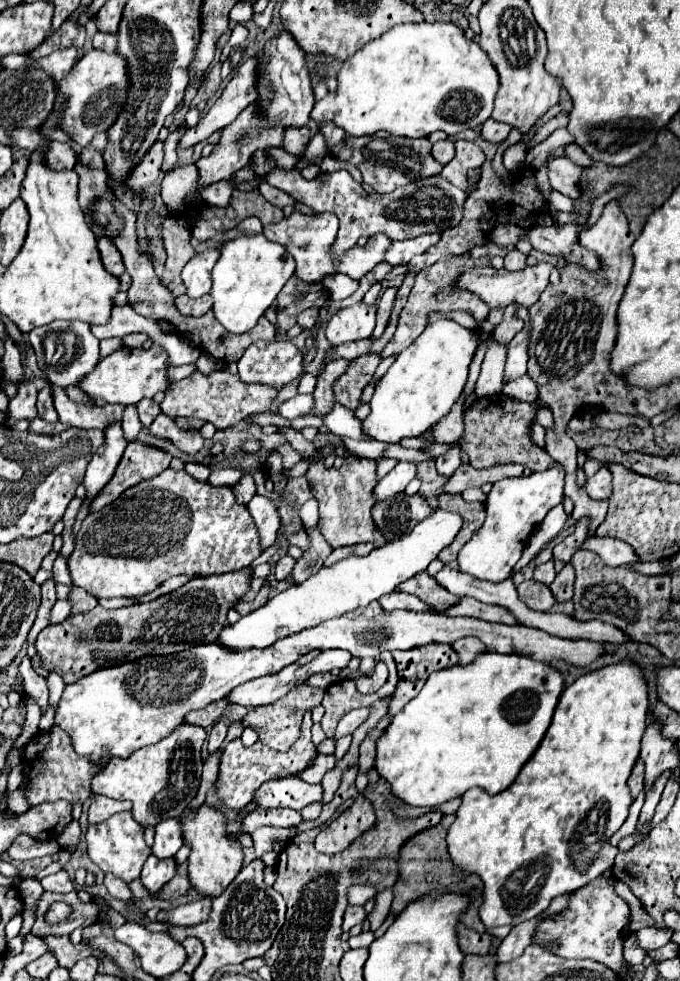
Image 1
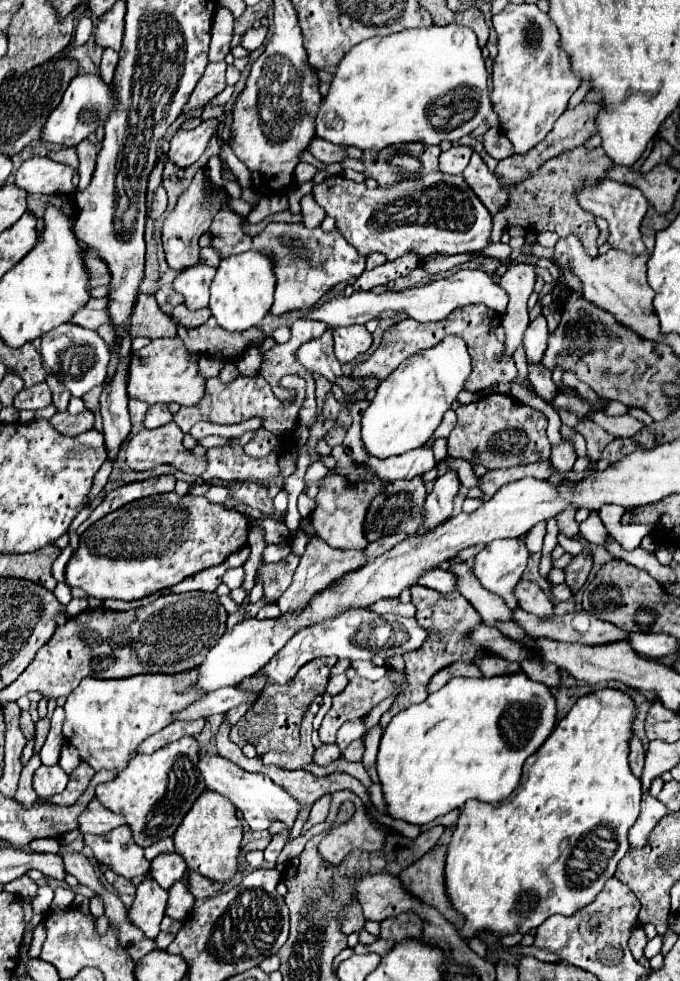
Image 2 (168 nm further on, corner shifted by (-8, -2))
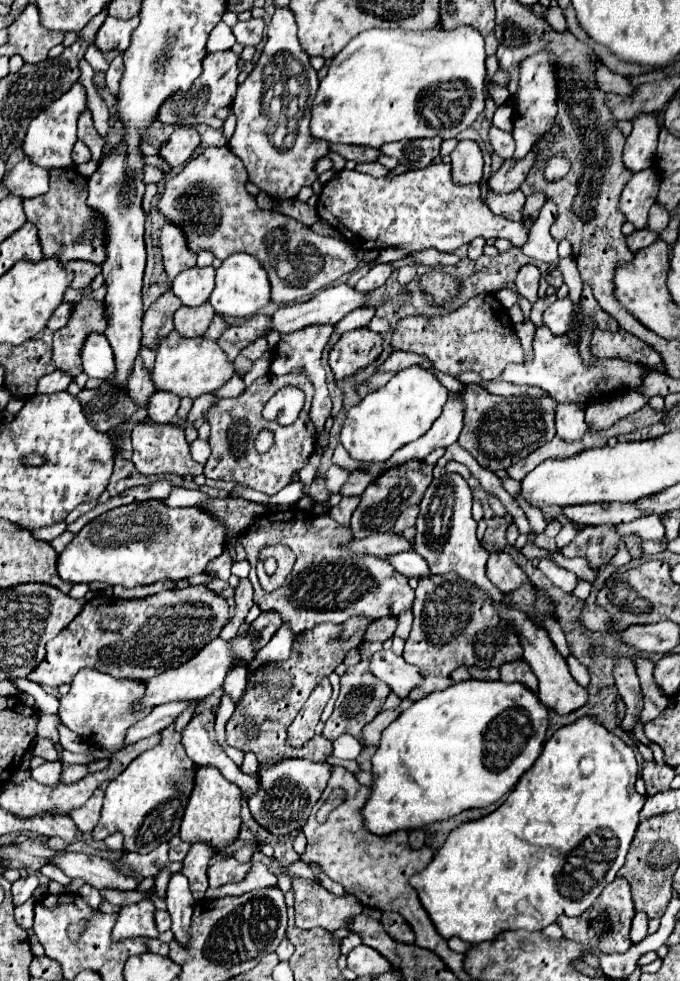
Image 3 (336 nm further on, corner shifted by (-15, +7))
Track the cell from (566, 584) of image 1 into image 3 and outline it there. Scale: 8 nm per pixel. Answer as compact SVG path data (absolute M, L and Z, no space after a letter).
M600 524L600 526L586 526L576 534L576 538L562 548L562 554L566 558L582 556L590 562L594 570L604 566L618 550L618 544L624 542L632 560L638 560L644 556L642 552L642 540L636 536L620 536L616 532L614 524Z

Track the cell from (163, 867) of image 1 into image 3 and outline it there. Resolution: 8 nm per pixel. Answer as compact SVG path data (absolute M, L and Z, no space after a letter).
M150 900L124 906L118 914L118 920L112 928L112 940L128 940L128 938L156 938L158 930L154 924L154 904Z

